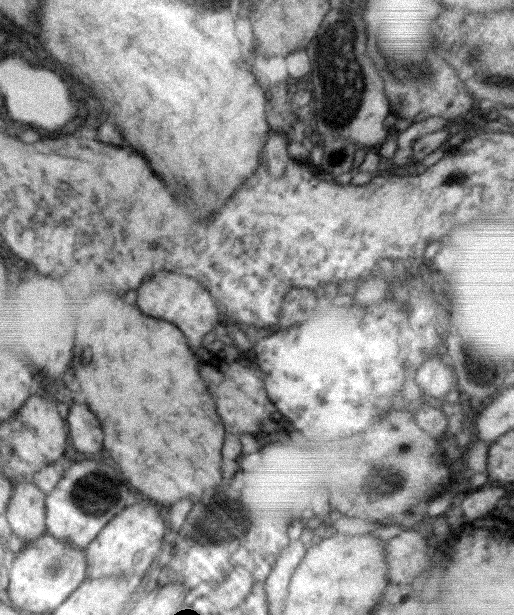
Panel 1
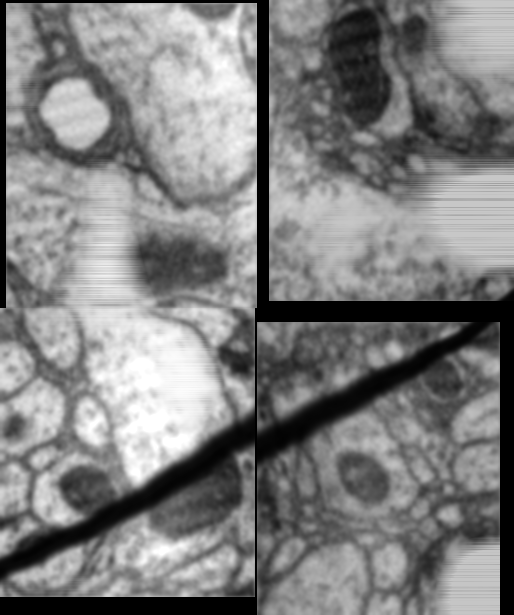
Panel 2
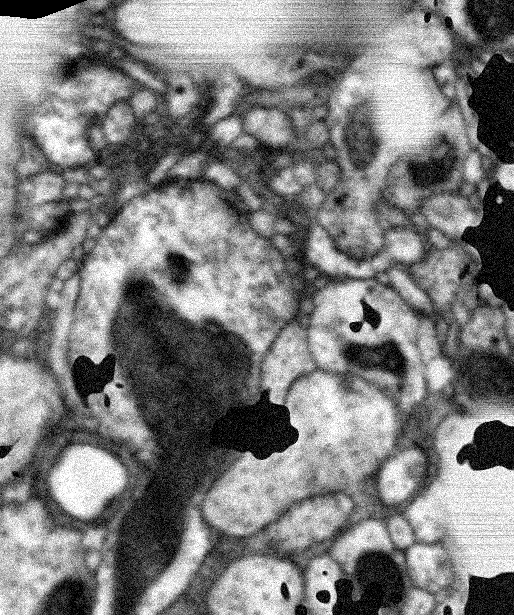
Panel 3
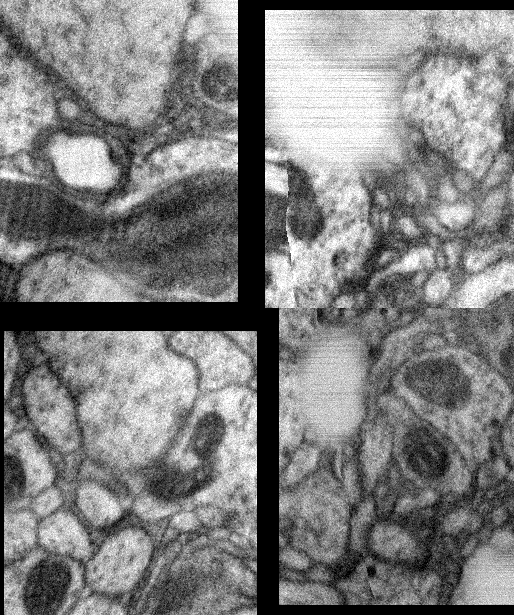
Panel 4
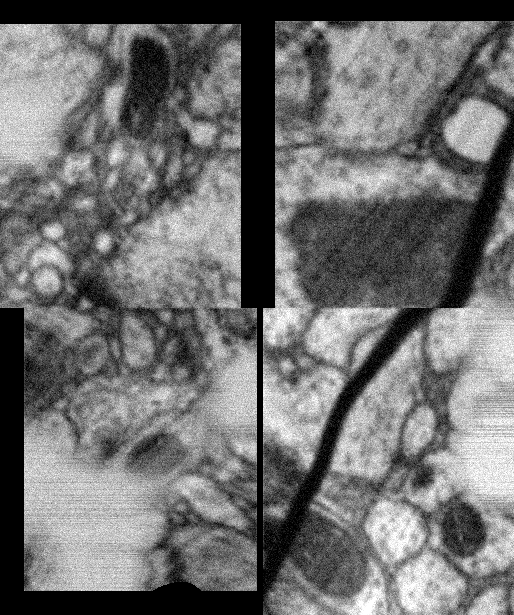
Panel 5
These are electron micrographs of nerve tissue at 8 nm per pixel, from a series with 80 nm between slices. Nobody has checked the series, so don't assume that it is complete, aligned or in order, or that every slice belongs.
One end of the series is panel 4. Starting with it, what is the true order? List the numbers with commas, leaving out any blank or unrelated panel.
4, 3, 5, 2, 1

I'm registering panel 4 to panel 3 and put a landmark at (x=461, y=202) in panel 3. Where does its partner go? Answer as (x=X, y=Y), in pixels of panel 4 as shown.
(x=384, y=484)

